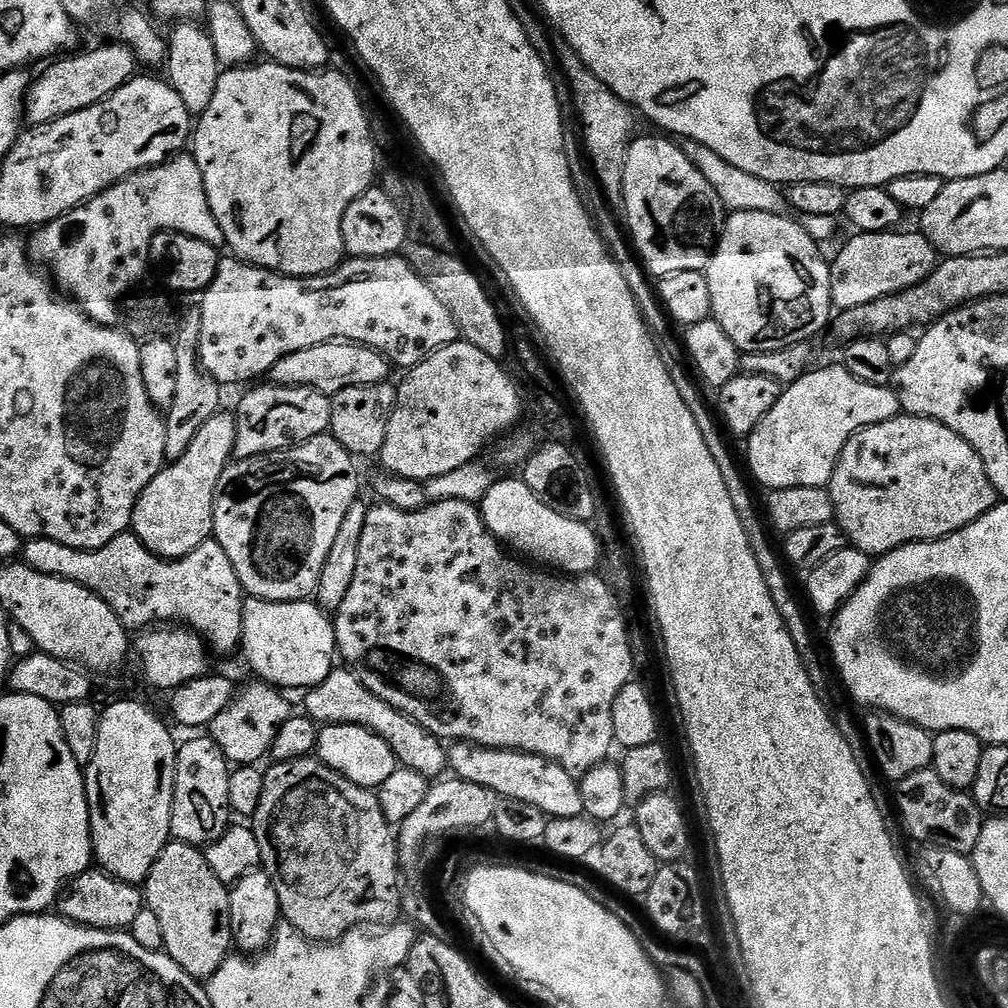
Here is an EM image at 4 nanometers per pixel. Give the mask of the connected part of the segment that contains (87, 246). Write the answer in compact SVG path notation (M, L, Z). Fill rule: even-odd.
M191 154L173 156L164 164L135 172L132 176L112 184L79 208L68 212L68 220L58 218L35 229L31 233L32 244L30 240L27 245L28 255L37 265L43 266L51 273L59 291L79 304L80 309L91 320L112 328L112 304L116 296L120 296L120 288L127 286L130 278L140 276L144 265L144 252L150 248L148 236L153 236L158 230L182 232L187 236L202 238L202 242L210 242L210 246L215 248L225 247L222 226L218 226L218 218L214 218L214 210L210 210L208 205L202 170L198 170L198 162Z

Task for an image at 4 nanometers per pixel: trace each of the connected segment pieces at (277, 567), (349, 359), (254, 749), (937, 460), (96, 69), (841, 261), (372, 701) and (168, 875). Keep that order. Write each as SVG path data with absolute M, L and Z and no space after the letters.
M325 434L310 438L296 448L287 448L284 452L268 452L264 456L236 460L228 465L218 481L214 494L213 533L222 550L226 550L226 558L230 558L240 584L249 597L274 601L307 601L315 593L322 566L326 566L326 554L330 554L330 546L334 546L334 538L342 527L342 518L346 518L346 510L350 510L350 506L361 495L360 472L356 469L355 463L357 464L357 461L351 452L346 451L330 434Z
M337 342L310 346L306 350L286 354L286 358L282 358L272 367L270 380L273 384L279 384L281 388L313 388L325 392L331 398L350 386L385 383L389 379L388 371L390 371L388 359L381 352L367 348L364 344Z
M253 679L244 689L237 691L232 701L206 726L207 735L222 750L222 754L232 766L256 766L263 756L271 753L274 738L278 738L278 730L282 730L284 723L294 715L294 708L288 705L283 691L263 680Z
M907 414L895 416L886 422L878 422L874 426L866 426L853 434L846 442L846 446L838 458L836 469L832 475L830 491L832 505L836 511L834 520L844 531L847 543L873 558L885 556L888 552L894 551L895 548L901 548L907 544L917 544L923 540L941 540L943 536L949 536L966 526L970 526L970 522L982 518L982 514L986 514L991 508L995 508L998 503L996 487L990 482L990 478L986 474L986 466L982 462L982 458L978 458L978 454L974 450L974 446L970 446L970 442L966 442L961 436L954 434L954 430L950 430L950 426L942 426L942 422Z
M104 42L101 48L93 52L84 52L81 56L68 54L56 58L40 77L33 79L28 86L28 96L24 99L26 120L29 125L54 122L66 114L74 114L78 110L86 110L86 106L94 106L107 96L112 96L137 75L136 56L131 48L115 42Z
M865 232L853 235L854 238L850 239L839 252L838 256L833 258L830 264L831 270L831 296L833 305L844 311L852 309L854 306L866 305L868 302L876 301L878 298L892 296L894 293L900 292L902 289L912 288L916 284L924 281L933 271L938 263L938 253L933 244L923 236L923 233L916 232L916 234L902 234L903 232Z
M336 666L331 674L320 685L307 689L303 693L304 708L309 720L315 720L317 725L326 724L357 724L382 738L390 750L394 750L399 767L409 768L435 781L445 775L448 768L448 753L445 745L434 734L430 734L414 718L394 710L390 702L382 702L364 683L356 677L355 672L344 666Z
M170 842L160 851L142 885L146 906L154 910L164 935L163 951L178 962L186 974L206 982L228 961L234 948L230 922L229 885L214 878L210 862L193 844Z

